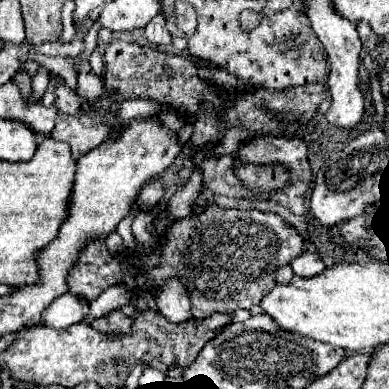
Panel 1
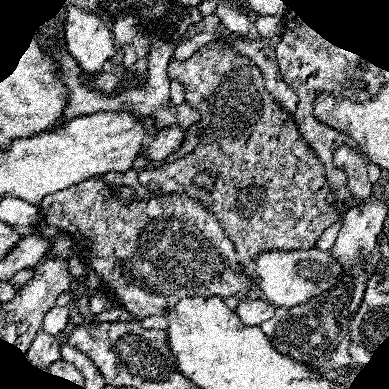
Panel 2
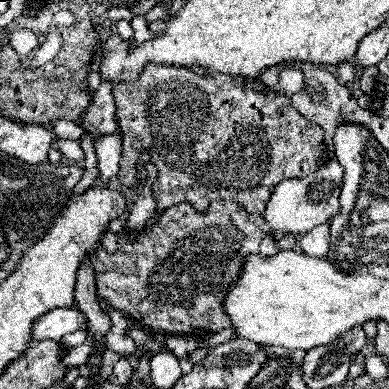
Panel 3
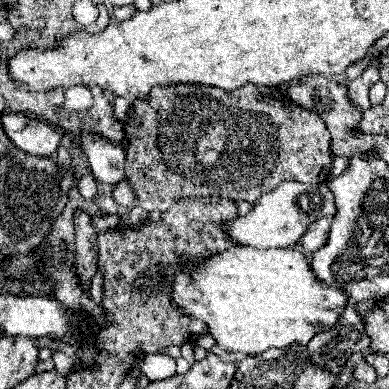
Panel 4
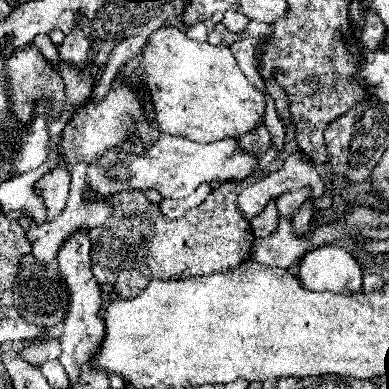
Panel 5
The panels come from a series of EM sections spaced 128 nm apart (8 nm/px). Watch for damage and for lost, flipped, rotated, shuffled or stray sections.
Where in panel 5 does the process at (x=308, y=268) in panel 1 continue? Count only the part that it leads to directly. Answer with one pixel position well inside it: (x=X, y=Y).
(x=52, y=187)

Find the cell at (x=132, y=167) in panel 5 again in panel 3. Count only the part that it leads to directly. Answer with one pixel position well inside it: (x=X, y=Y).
(x=296, y=206)

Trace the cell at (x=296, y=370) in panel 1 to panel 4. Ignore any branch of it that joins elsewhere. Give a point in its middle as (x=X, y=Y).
(x=212, y=375)

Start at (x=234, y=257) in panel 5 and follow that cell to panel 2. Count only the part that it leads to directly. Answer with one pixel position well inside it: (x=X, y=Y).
(x=270, y=192)

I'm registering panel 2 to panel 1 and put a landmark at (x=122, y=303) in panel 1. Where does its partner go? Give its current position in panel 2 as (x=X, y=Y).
(x=72, y=240)

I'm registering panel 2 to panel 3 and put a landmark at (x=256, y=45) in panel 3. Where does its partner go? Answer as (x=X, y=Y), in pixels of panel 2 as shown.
(x=336, y=116)

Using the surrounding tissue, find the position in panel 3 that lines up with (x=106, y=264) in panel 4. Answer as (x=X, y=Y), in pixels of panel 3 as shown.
(x=110, y=268)

